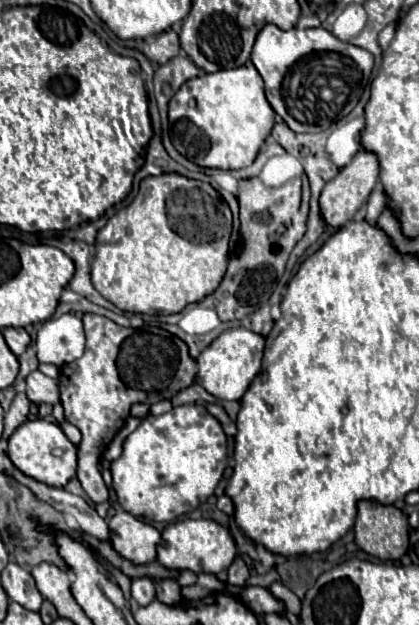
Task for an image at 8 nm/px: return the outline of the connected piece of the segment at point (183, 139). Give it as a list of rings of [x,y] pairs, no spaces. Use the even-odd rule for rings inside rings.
[[[252,63],[236,67],[236,69],[222,69],[216,73],[206,73],[194,77],[178,89],[178,93],[170,99],[170,137],[172,145],[180,155],[200,167],[216,167],[216,169],[242,169],[252,165],[258,155],[258,149],[266,141],[274,125],[274,109],[266,101],[264,95],[264,81]]]

